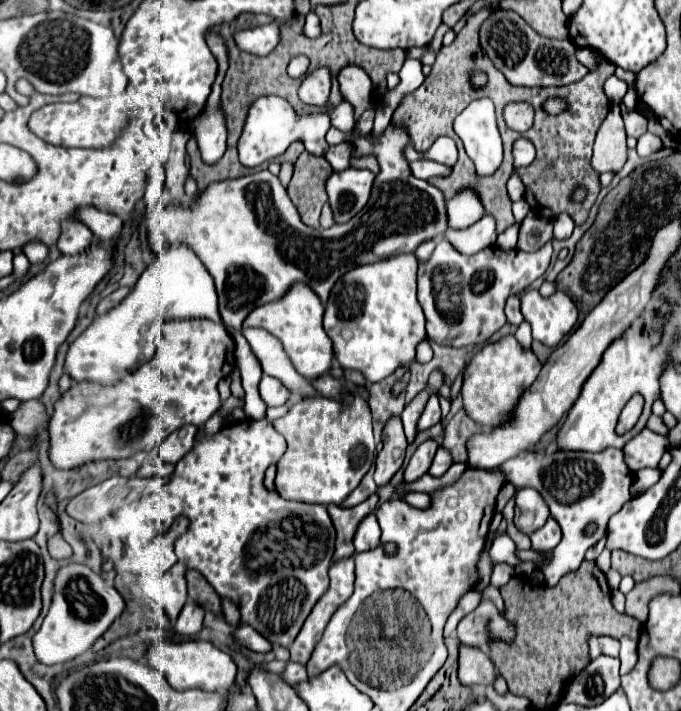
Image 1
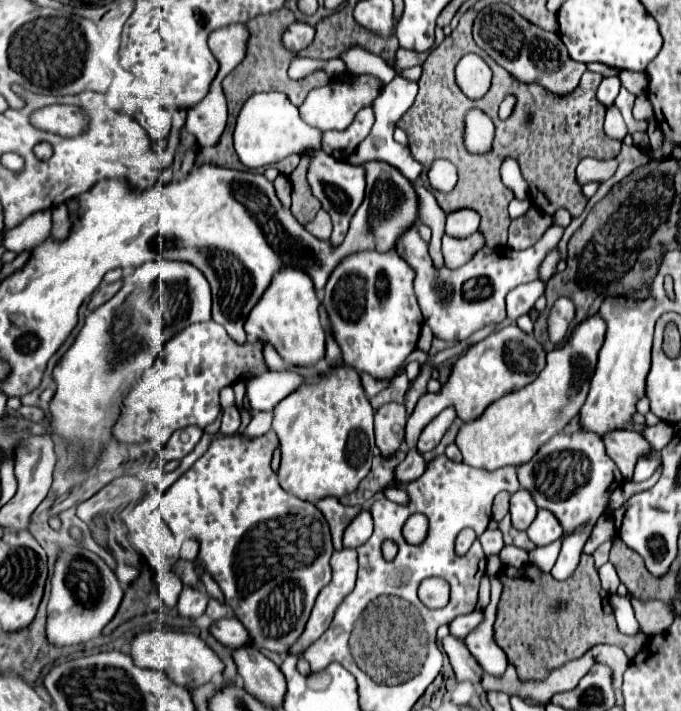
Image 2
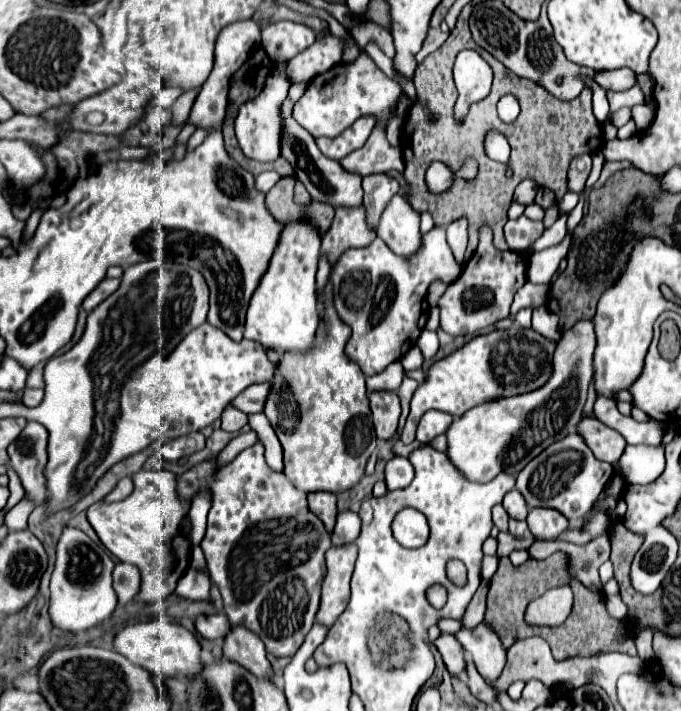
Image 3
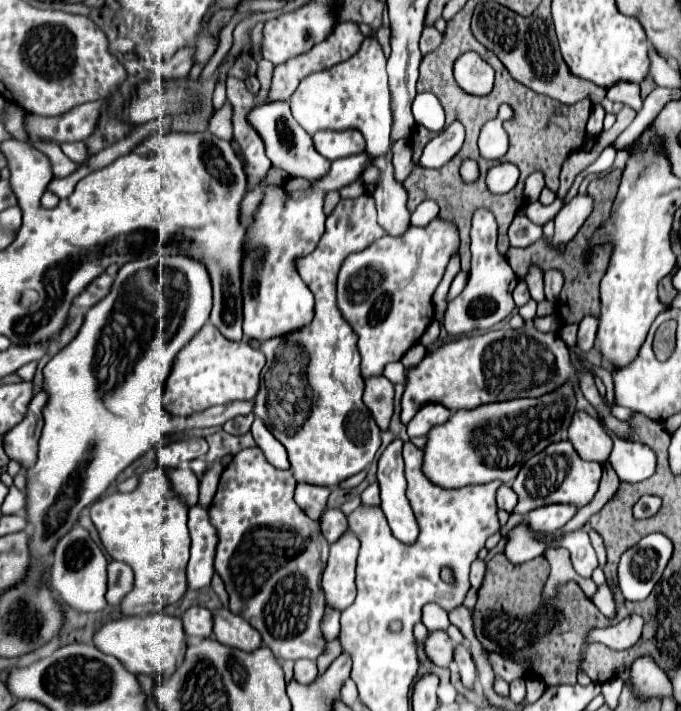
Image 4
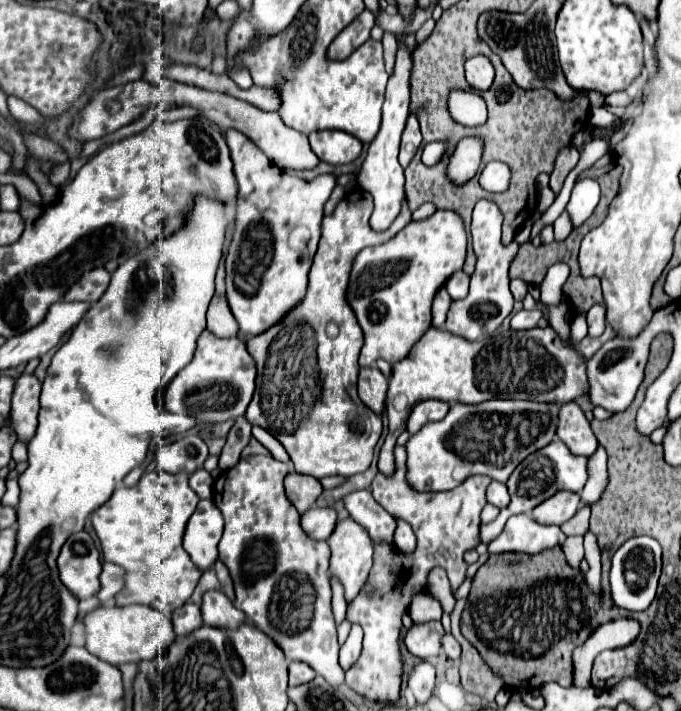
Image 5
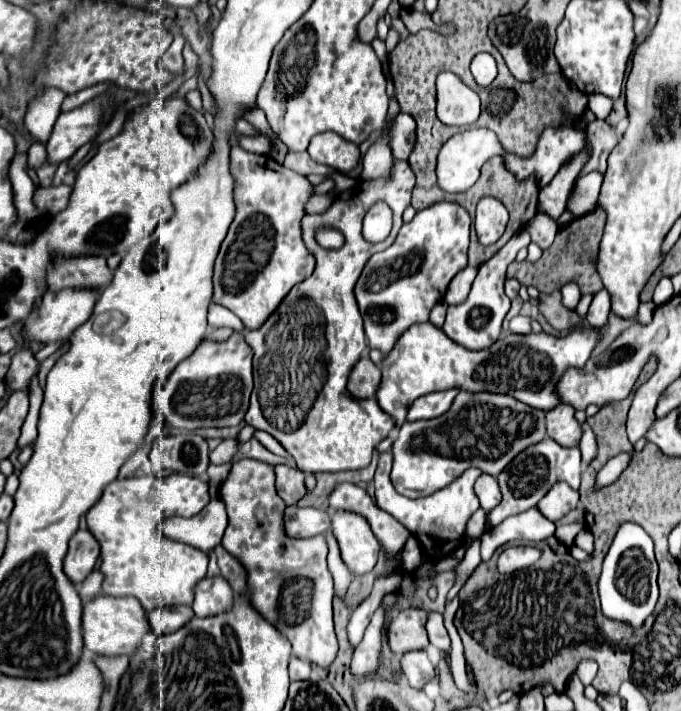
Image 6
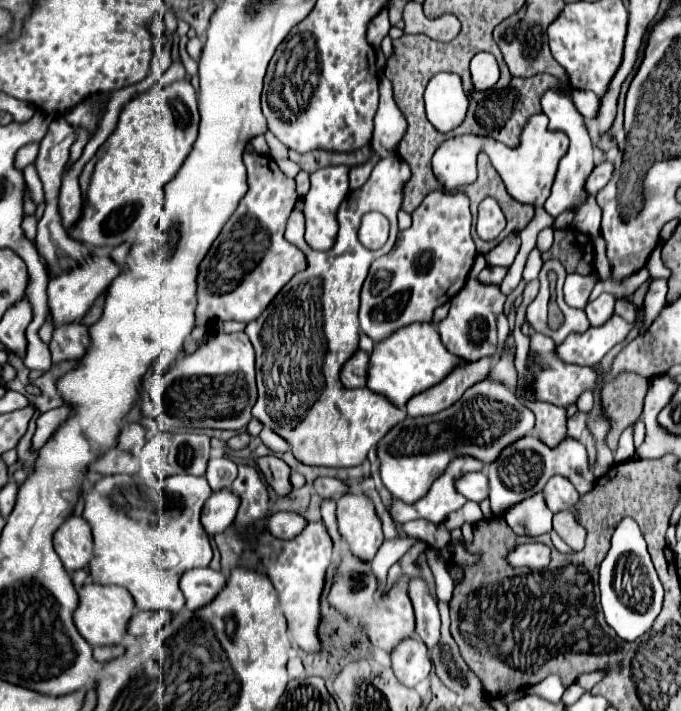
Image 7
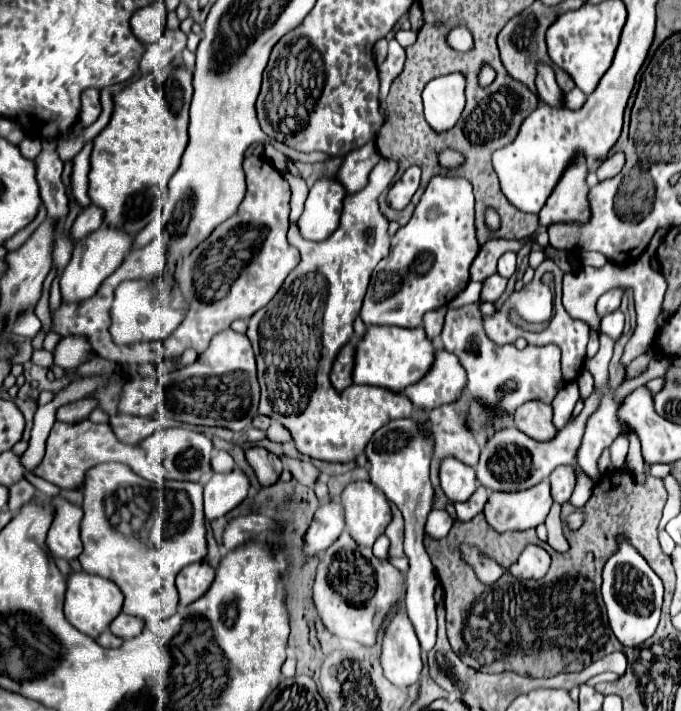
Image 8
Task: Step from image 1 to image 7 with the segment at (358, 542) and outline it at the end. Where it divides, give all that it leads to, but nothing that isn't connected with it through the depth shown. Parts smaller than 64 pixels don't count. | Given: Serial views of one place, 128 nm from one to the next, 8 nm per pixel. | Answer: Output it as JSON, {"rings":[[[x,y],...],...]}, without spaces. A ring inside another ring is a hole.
{"rings":[[[276,512],[268,518],[268,532],[280,540],[292,540],[304,526],[306,520],[296,512]]]}

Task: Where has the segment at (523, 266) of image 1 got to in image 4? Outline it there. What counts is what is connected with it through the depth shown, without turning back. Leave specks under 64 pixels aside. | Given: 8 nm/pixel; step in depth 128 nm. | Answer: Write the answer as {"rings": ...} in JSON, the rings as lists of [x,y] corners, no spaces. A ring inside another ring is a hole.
{"rings":[[[392,150],[382,156],[376,156],[372,164],[378,168],[380,178],[374,186],[374,200],[378,210],[378,224],[390,234],[400,236],[410,226],[410,212],[406,208],[406,190],[394,178],[392,168]],[[578,194],[570,204],[566,204],[554,218],[554,236],[551,239],[552,246],[559,248],[560,244],[566,244],[576,236],[580,226],[586,222],[586,218],[592,214],[592,196]],[[478,208],[472,216],[470,230],[471,268],[468,284],[464,292],[448,302],[448,310],[444,316],[444,328],[452,336],[462,336],[474,330],[490,330],[494,324],[502,322],[512,310],[512,288],[516,284],[516,274],[508,266],[506,258],[498,252],[496,240],[498,240],[498,224],[490,210]]]}

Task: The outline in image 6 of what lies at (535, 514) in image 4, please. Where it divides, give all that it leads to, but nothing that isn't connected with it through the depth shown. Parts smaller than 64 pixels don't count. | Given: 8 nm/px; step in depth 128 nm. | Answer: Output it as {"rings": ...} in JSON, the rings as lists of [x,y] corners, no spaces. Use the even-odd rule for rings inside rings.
{"rings":[[[556,482],[550,488],[550,492],[540,500],[538,508],[548,520],[556,522],[558,518],[562,518],[570,510],[574,510],[578,506],[578,500],[580,500],[580,496],[576,490],[572,490],[566,482]]]}

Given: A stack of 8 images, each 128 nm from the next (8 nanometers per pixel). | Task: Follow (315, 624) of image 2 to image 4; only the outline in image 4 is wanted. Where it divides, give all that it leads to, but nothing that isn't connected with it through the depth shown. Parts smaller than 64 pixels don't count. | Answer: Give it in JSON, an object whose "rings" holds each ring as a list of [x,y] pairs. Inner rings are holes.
{"rings":[[[344,532],[334,544],[330,544],[330,558],[324,568],[322,588],[326,602],[334,608],[348,608],[356,598],[356,558],[360,540],[354,532]]]}

